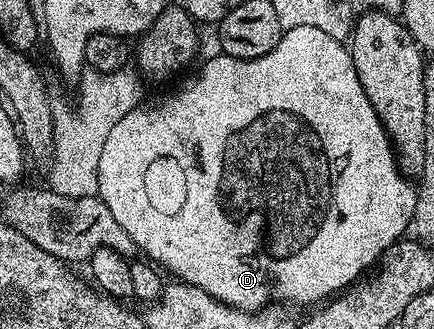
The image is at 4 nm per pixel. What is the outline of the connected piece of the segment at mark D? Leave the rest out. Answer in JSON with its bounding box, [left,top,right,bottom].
[97,26,417,312]

